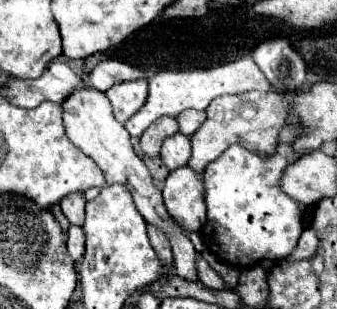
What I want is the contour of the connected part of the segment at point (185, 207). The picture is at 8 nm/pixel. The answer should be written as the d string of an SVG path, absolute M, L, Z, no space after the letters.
M189 165L169 173L163 183L163 201L167 213L187 231L199 231L205 225L203 175Z

